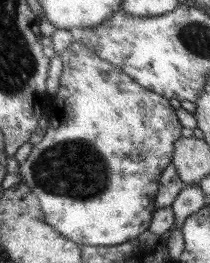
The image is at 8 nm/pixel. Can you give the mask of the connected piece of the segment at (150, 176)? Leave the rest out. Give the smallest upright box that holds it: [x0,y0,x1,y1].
[19,41,182,246]

